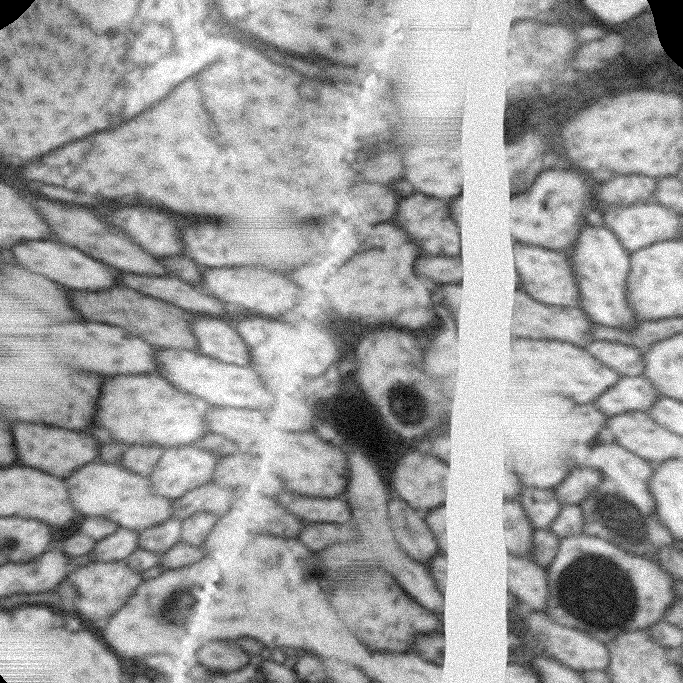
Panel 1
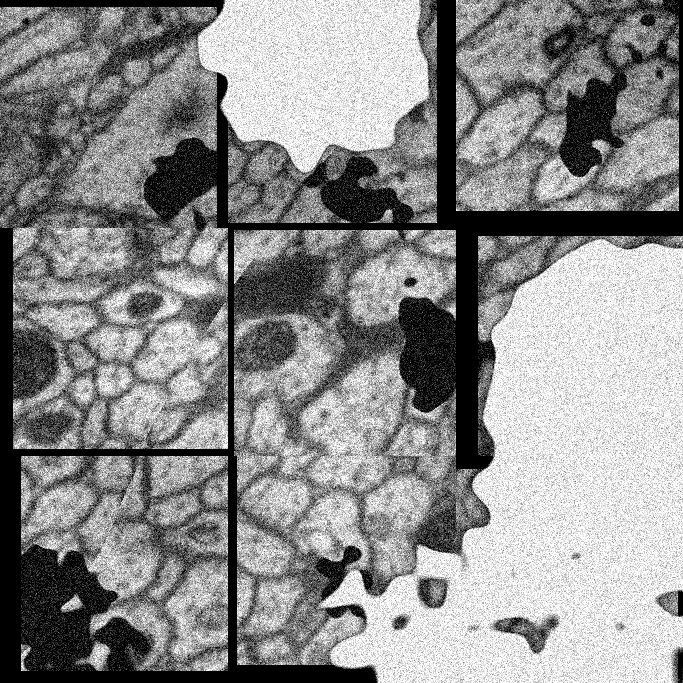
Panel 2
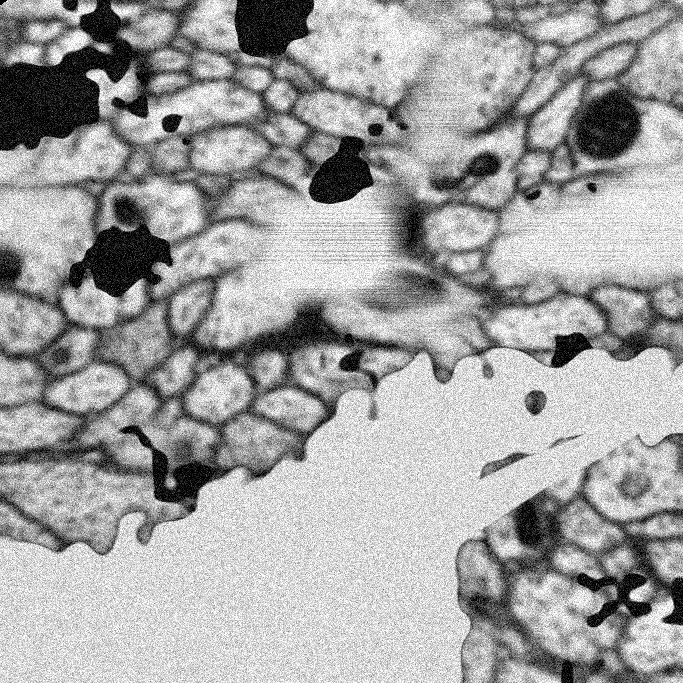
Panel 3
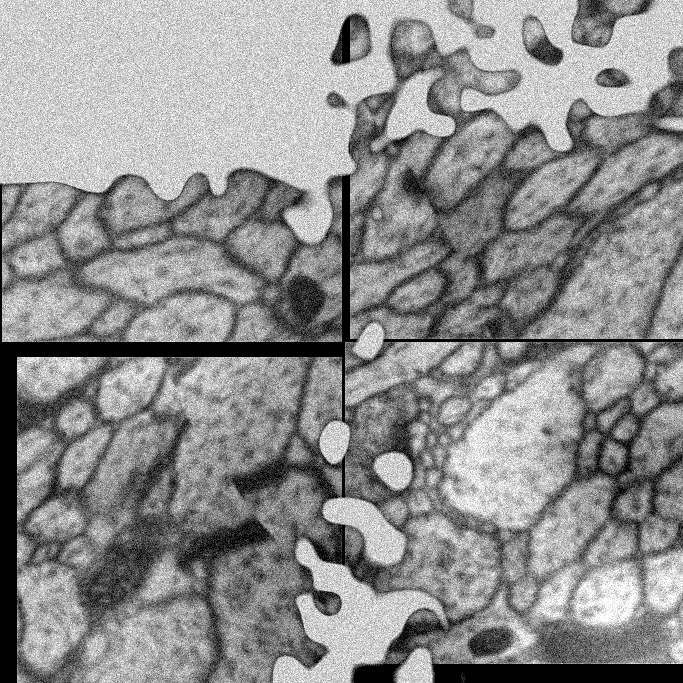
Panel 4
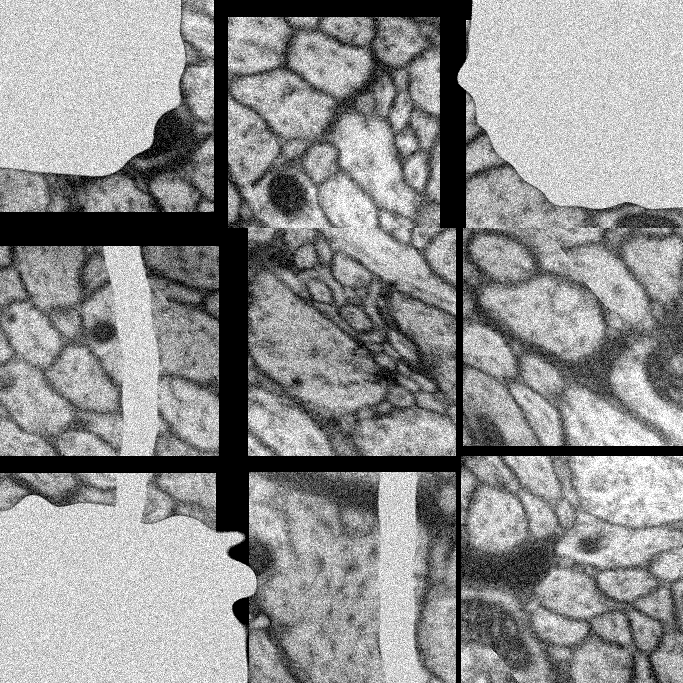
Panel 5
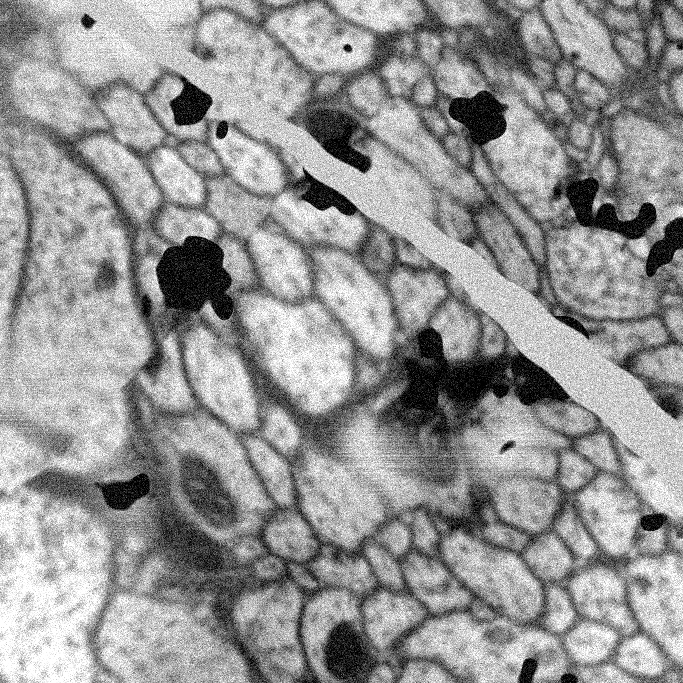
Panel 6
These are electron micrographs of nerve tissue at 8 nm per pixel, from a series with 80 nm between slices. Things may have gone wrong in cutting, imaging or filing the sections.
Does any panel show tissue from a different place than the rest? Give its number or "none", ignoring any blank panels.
none

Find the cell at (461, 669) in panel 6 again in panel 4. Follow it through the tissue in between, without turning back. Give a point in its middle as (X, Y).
(147, 275)

